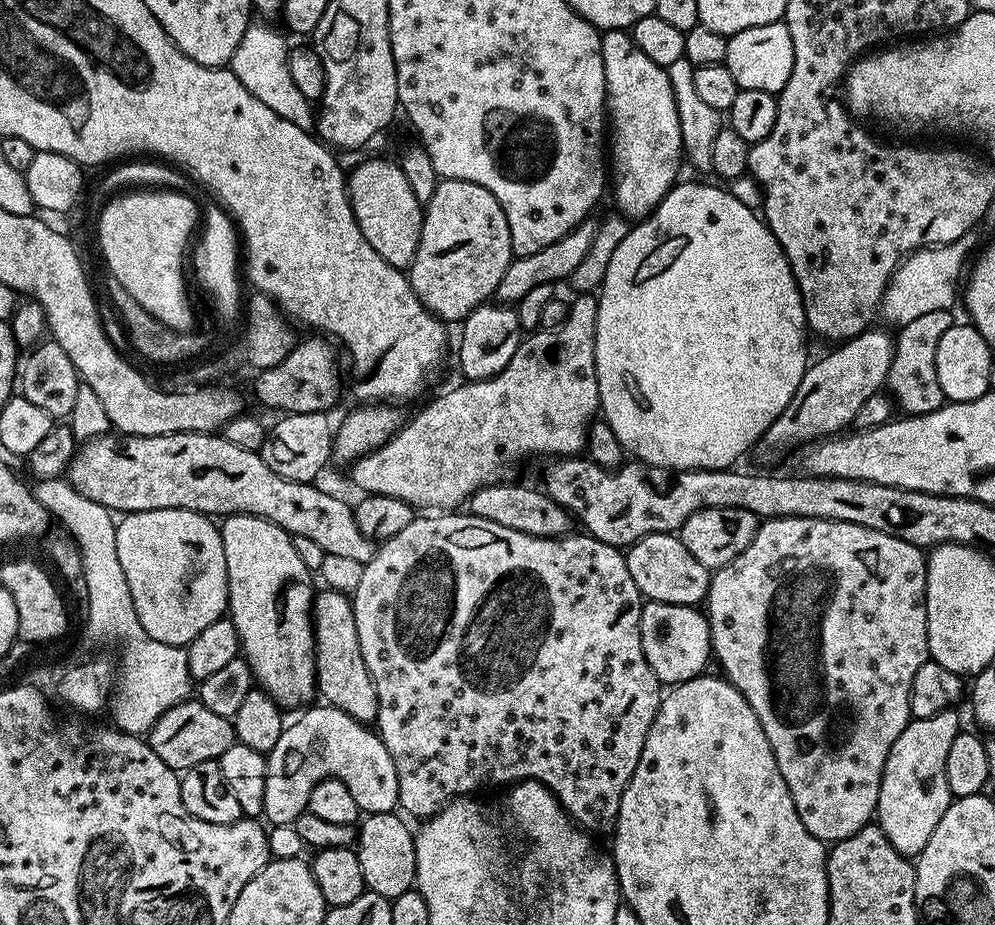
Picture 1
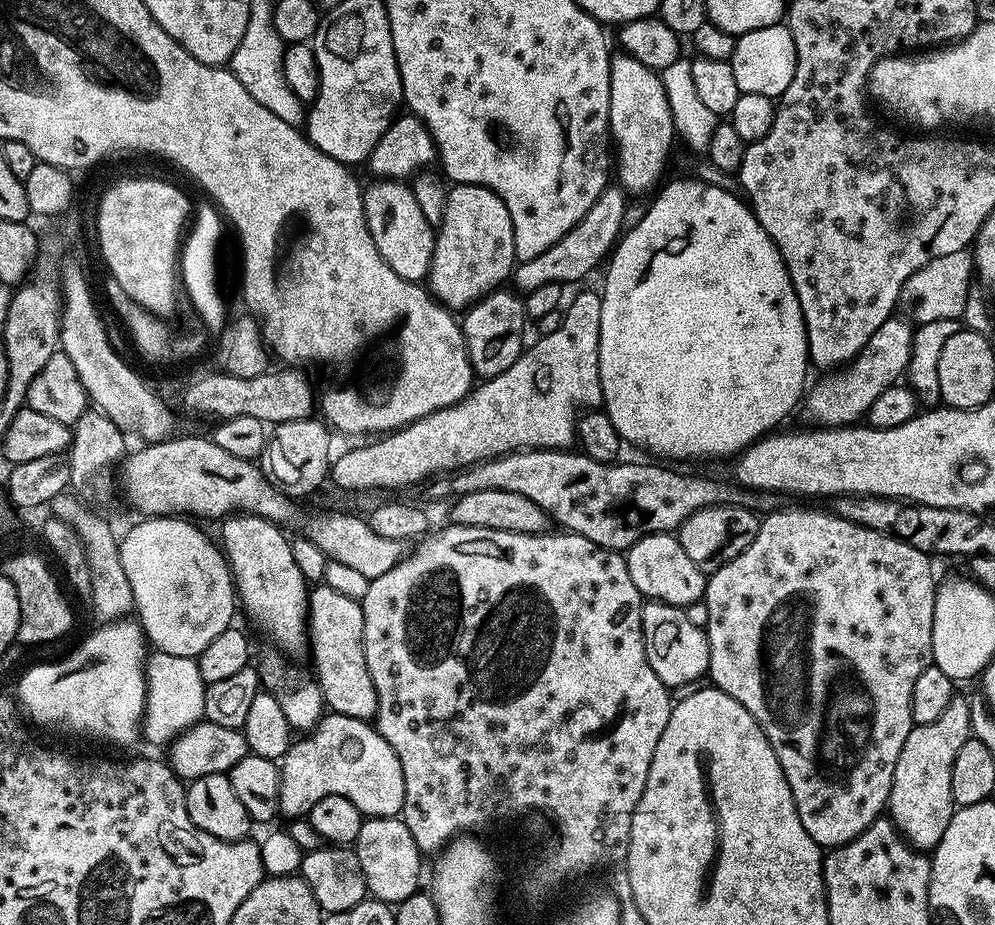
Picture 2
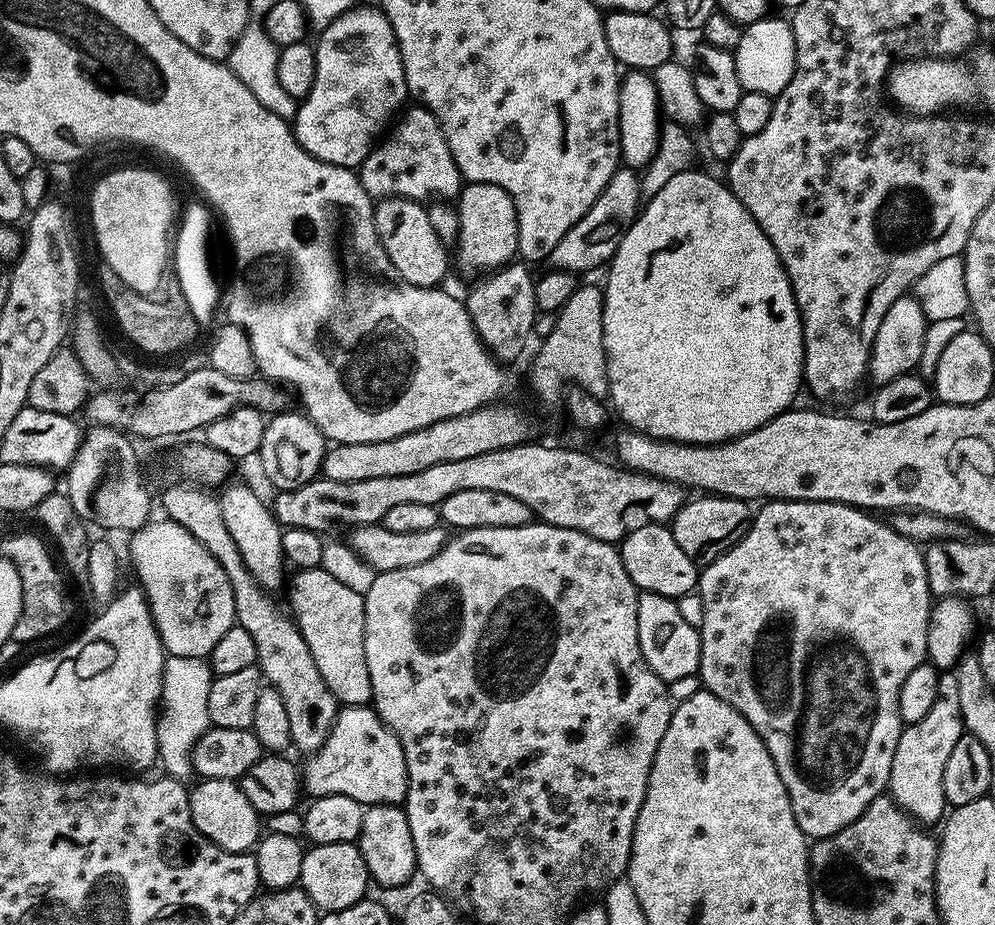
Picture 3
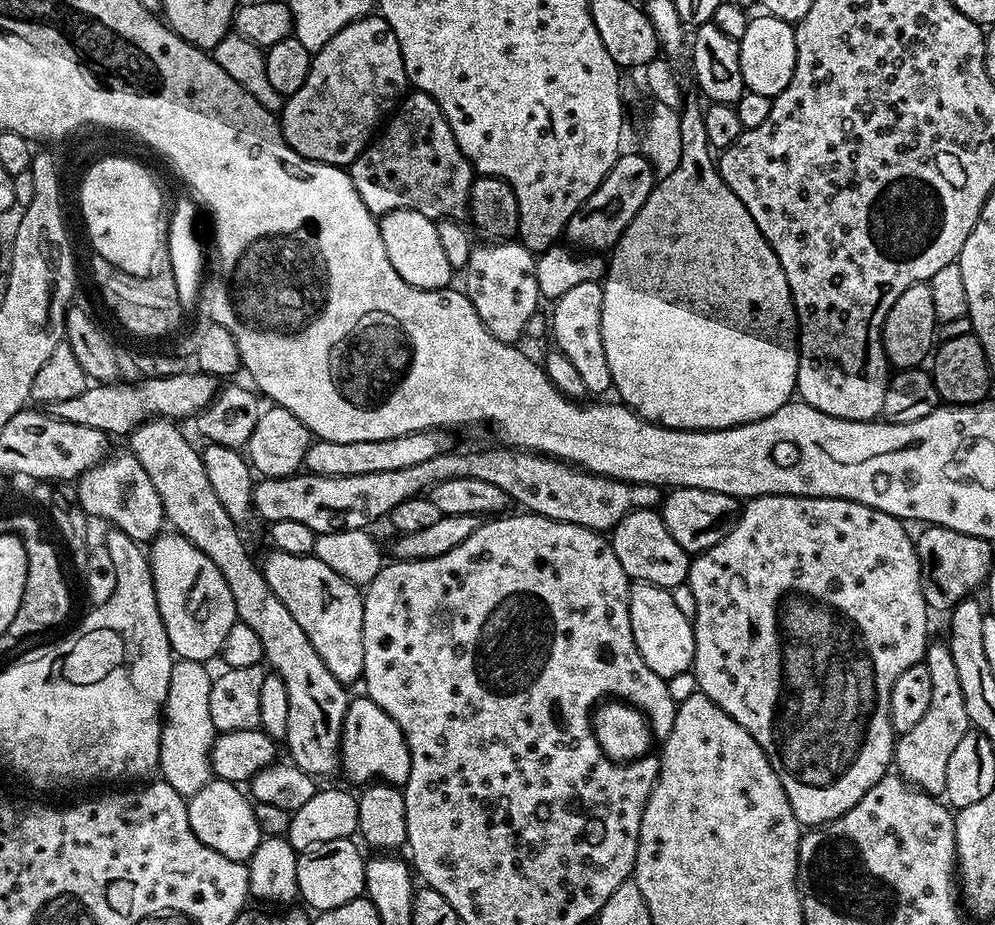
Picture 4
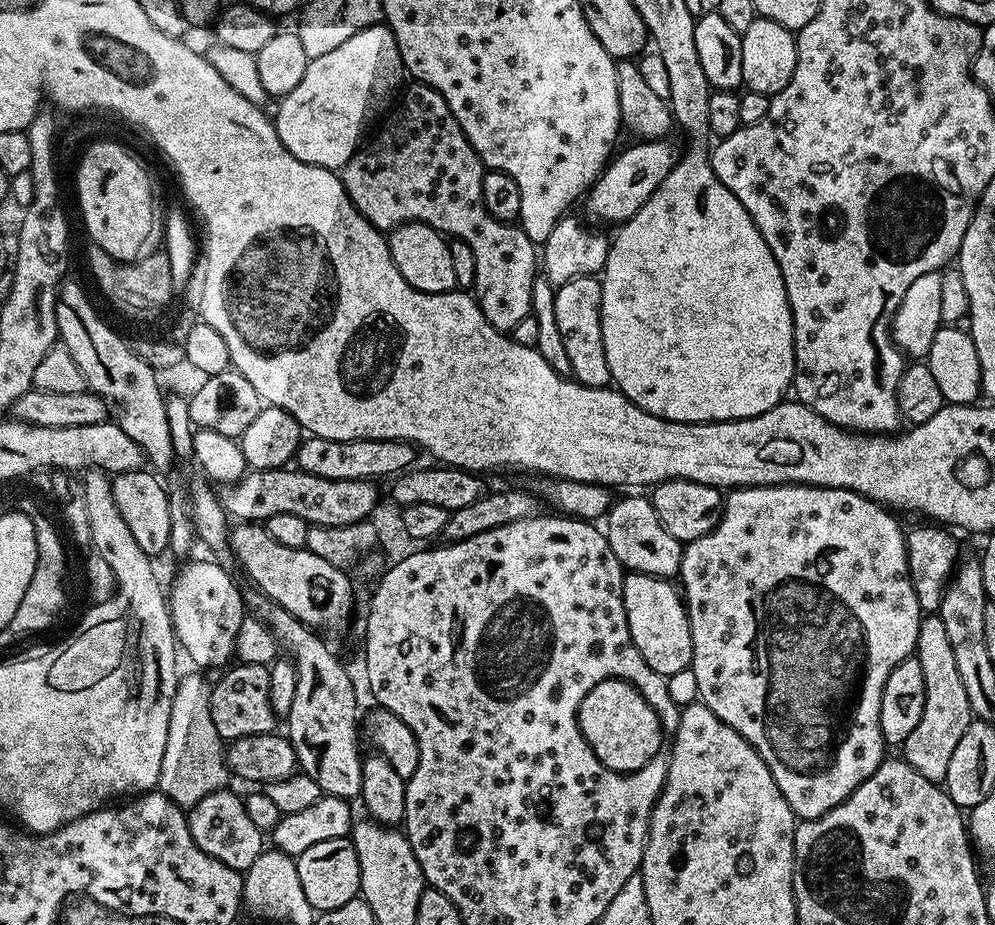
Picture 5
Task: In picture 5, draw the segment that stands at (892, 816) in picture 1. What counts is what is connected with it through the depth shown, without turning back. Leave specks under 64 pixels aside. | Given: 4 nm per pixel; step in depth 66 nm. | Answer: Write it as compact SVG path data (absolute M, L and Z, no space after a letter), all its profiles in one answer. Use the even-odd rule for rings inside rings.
M928 614L921 619L914 655L918 662L922 662L922 675L926 681L926 706L922 706L922 718L918 726L914 726L910 738L904 740L902 758L914 766L922 778L943 782L954 749L958 747L962 734L966 734L966 726L970 726L974 717L970 710L970 698L966 698L962 677L958 675L958 666L954 663L946 625L938 614Z

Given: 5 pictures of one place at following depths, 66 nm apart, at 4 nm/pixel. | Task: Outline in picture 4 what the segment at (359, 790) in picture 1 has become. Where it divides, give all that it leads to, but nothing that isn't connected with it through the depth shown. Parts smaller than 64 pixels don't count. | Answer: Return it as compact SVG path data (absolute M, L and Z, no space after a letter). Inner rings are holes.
M367 694L348 701L348 713L340 735L340 768L359 786L376 781L403 786L410 778L410 750L398 722Z

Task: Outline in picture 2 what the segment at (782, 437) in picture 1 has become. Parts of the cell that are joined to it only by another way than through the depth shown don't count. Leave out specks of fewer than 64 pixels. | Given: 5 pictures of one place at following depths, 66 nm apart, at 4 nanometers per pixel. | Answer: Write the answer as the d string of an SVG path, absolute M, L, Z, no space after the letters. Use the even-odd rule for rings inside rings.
M890 318L874 330L874 334L862 346L862 350L851 362L839 370L829 371L816 385L807 389L802 400L802 412L809 416L816 426L852 426L865 415L868 407L882 394L882 390L891 388L905 373L908 358L912 353L913 325L907 319Z

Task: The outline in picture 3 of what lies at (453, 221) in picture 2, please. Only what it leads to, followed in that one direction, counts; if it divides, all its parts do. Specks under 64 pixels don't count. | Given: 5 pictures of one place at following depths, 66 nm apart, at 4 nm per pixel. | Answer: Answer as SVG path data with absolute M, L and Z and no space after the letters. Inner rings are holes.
M468 182L461 187L455 205L458 216L455 263L457 260L466 271L475 274L487 274L505 267L517 255L518 246L518 218L510 194L506 194L502 186Z

